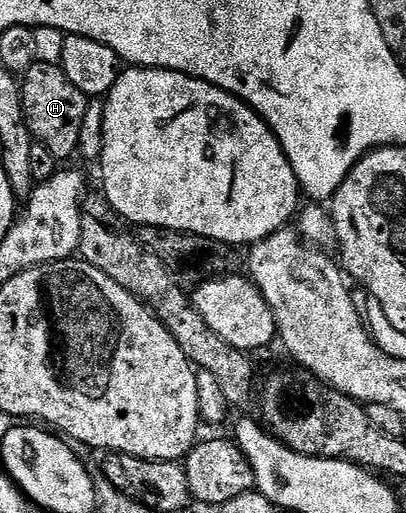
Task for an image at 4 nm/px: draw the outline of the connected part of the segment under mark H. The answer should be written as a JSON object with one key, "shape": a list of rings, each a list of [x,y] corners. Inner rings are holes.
{"shape":[[[43,76],[39,81],[31,80],[28,84],[22,85],[23,89],[23,109],[27,125],[31,131],[32,137],[38,143],[45,145],[59,162],[65,162],[79,148],[79,139],[85,136],[84,124],[89,97],[81,90],[77,90],[72,84],[68,84],[66,79],[50,80]]]}

